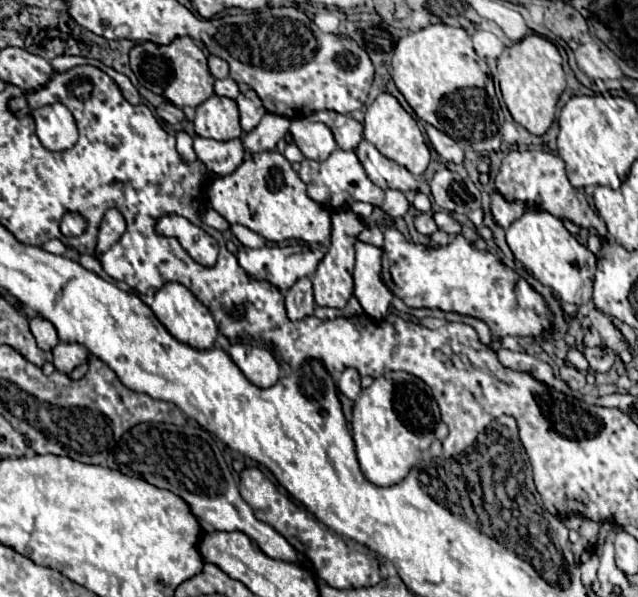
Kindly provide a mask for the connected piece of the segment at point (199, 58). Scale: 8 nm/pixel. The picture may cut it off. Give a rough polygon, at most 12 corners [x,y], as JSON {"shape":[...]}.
{"shape":[[191,37],[139,43],[131,71],[177,107],[213,95],[207,57]]}

